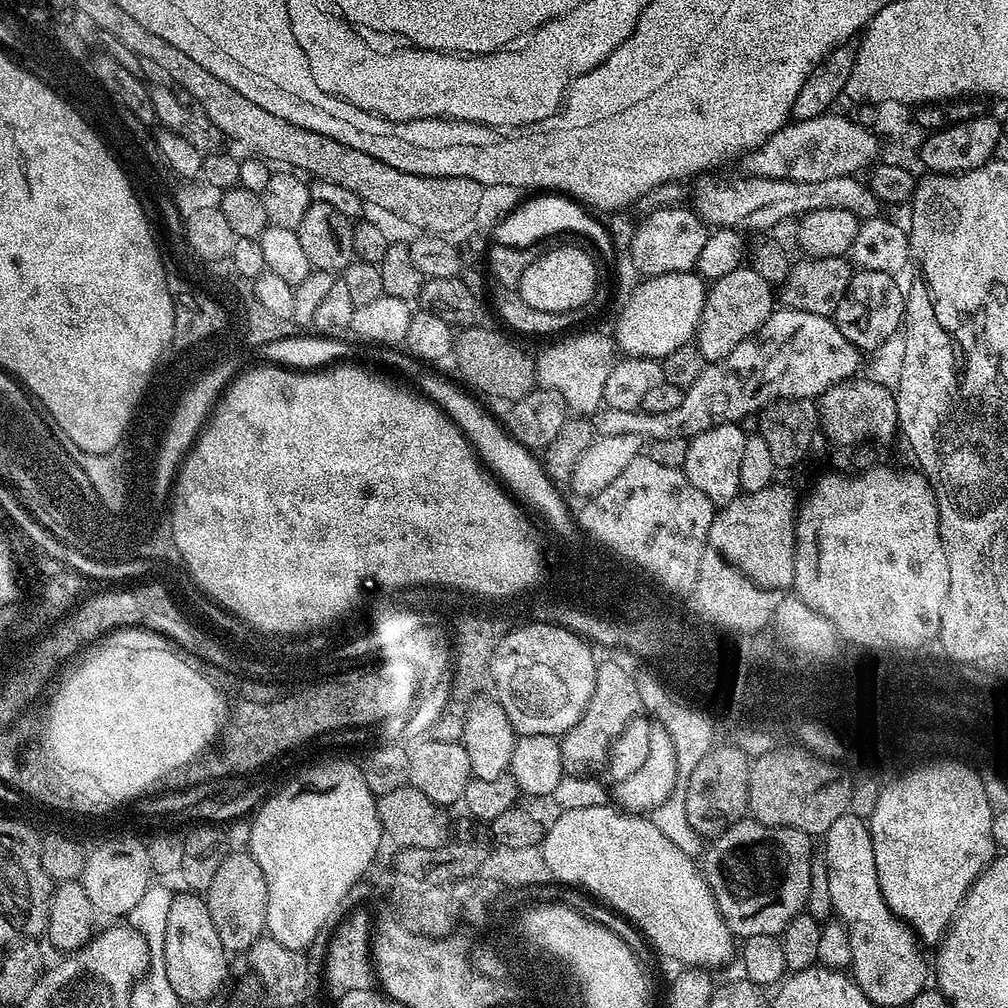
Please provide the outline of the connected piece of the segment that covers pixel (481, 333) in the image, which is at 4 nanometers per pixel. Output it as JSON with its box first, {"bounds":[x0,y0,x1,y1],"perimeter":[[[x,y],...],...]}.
{"bounds":[456,326,536,401],"perimeter":[[[468,326],[464,333],[456,336],[456,366],[459,375],[464,375],[464,380],[469,384],[469,389],[477,388],[488,396],[508,396],[509,401],[520,400],[527,392],[532,391],[536,384],[536,365],[533,357],[527,356],[512,340],[503,336],[503,331],[495,332],[492,328],[480,328],[481,326]]]}

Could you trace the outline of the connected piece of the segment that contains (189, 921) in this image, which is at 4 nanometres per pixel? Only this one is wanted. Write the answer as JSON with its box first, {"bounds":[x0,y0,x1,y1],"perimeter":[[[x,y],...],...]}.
{"bounds":[162,890,228,1005],"perimeter":[[[184,890],[181,896],[173,895],[168,906],[169,916],[162,937],[162,971],[179,1001],[185,1005],[200,1004],[203,1000],[210,999],[223,986],[224,979],[228,976],[228,960],[224,957],[226,949],[218,938],[218,930],[214,930],[214,922],[203,895]]]}

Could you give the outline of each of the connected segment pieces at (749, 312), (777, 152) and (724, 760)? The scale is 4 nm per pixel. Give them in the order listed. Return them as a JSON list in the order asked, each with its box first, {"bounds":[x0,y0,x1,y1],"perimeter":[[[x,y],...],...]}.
[{"bounds":[694,266,774,361],"perimeter":[[[741,266],[730,274],[711,281],[704,297],[702,314],[696,327],[694,343],[705,361],[721,360],[743,340],[749,340],[774,311],[774,288],[750,266]]]},{"bounds":[749,112,877,182],"perimeter":[[[828,112],[818,118],[784,125],[766,143],[749,153],[749,171],[776,180],[814,182],[855,175],[860,168],[869,167],[876,154],[877,137],[867,127],[865,129],[844,116],[832,115]]]},{"bounds":[683,744,750,838],"perimeter":[[[724,744],[713,746],[702,762],[694,767],[690,778],[683,785],[684,805],[686,806],[686,818],[690,822],[692,829],[701,836],[701,838],[715,838],[729,828],[731,824],[737,824],[739,820],[745,819],[749,815],[748,810],[748,770],[750,767],[750,757],[739,746]]]}]

